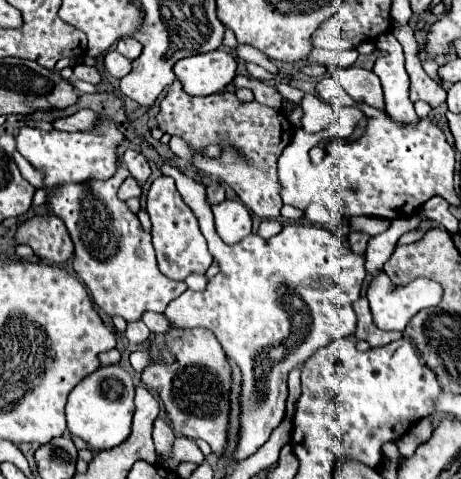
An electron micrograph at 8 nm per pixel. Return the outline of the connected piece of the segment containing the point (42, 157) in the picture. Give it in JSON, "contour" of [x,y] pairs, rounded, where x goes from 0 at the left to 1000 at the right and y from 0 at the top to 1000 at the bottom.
{"contour":[[[217,242],[200,271],[174,276],[126,276],[126,271],[82,271],[48,263],[39,271],[35,296],[39,317],[95,367],[95,397],[117,397],[130,384],[178,384],[191,376],[230,376],[243,372],[260,338],[260,301],[269,284],[234,242]]]}

